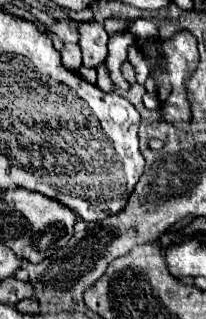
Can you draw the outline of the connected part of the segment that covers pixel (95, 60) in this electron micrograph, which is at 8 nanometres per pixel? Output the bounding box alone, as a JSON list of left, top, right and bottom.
[79,21,108,67]

